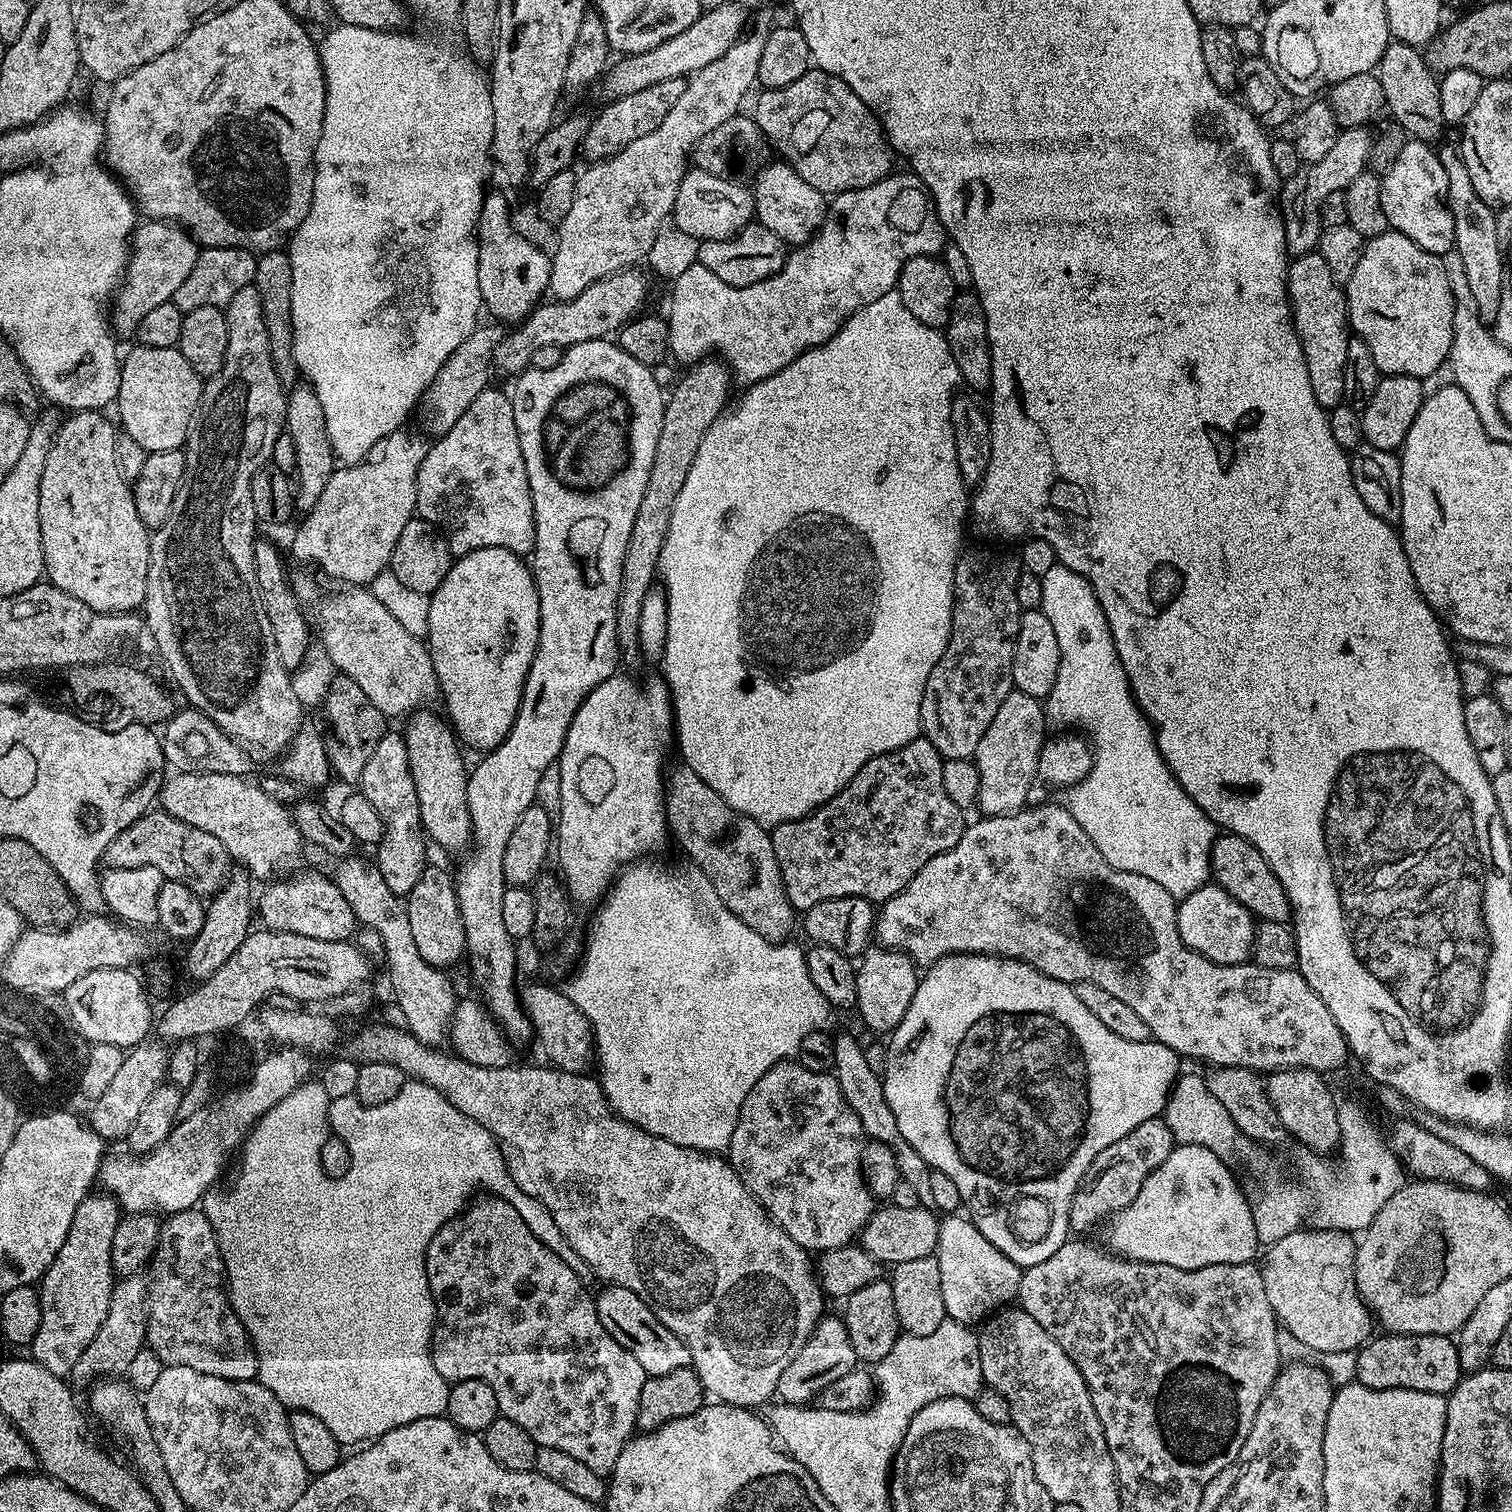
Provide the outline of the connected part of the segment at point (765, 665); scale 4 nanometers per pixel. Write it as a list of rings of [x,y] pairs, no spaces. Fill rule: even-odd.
[[[893,290],[893,291],[890,291],[890,292],[887,292],[887,293],[886,293],[886,294],[882,294],[882,298],[874,298],[874,302],[870,302],[870,306],[862,306],[862,310],[858,310],[858,311],[857,311],[857,312],[855,312],[855,313],[854,313],[854,314],[853,314],[853,315],[852,315],[852,316],[851,316],[851,318],[849,318],[849,319],[848,319],[848,321],[846,321],[846,322],[845,322],[845,324],[843,324],[843,326],[841,326],[841,327],[840,327],[840,329],[838,329],[838,331],[837,331],[837,332],[835,332],[835,333],[834,333],[834,335],[833,335],[833,336],[832,336],[832,337],[831,337],[831,338],[829,338],[829,340],[827,340],[827,341],[826,341],[826,343],[825,343],[825,344],[820,344],[820,345],[818,345],[818,346],[817,346],[817,347],[816,347],[816,348],[811,348],[811,349],[810,349],[810,350],[806,350],[806,351],[805,351],[805,352],[803,352],[803,354],[801,354],[801,355],[800,355],[800,356],[799,356],[799,357],[798,357],[798,358],[794,358],[794,362],[790,362],[790,366],[786,366],[786,367],[785,367],[785,368],[783,368],[783,369],[782,369],[782,370],[778,370],[778,374],[774,374],[774,375],[773,375],[773,376],[771,376],[771,377],[770,377],[770,378],[766,378],[766,379],[765,379],[765,380],[763,380],[763,381],[762,381],[762,382],[758,382],[758,383],[757,383],[757,384],[749,384],[749,385],[747,385],[747,387],[745,387],[745,388],[744,388],[744,389],[743,389],[743,391],[744,391],[744,393],[742,393],[742,394],[741,394],[741,396],[740,396],[740,401],[738,401],[738,402],[737,402],[737,404],[736,404],[736,405],[734,405],[734,404],[735,404],[735,403],[733,403],[733,404],[732,404],[732,405],[731,405],[731,407],[729,407],[729,408],[728,408],[728,409],[727,409],[727,410],[725,410],[725,411],[723,411],[723,412],[721,412],[721,413],[720,413],[720,416],[719,416],[719,418],[718,418],[718,419],[717,419],[717,420],[716,420],[716,421],[715,421],[715,422],[714,422],[714,423],[712,423],[712,424],[711,424],[711,425],[710,425],[710,426],[709,426],[709,428],[708,428],[708,429],[707,429],[707,430],[706,430],[706,438],[702,438],[702,446],[698,446],[698,454],[694,454],[694,466],[690,466],[690,474],[686,474],[686,486],[682,486],[682,490],[678,490],[678,499],[676,499],[676,501],[674,501],[674,514],[670,514],[670,530],[669,530],[669,531],[668,531],[668,533],[667,533],[667,534],[666,534],[666,542],[665,542],[665,543],[664,543],[664,545],[663,545],[663,546],[662,546],[662,554],[661,554],[661,555],[660,555],[660,566],[659,566],[659,569],[658,569],[658,576],[659,576],[659,579],[660,579],[660,580],[661,580],[661,581],[662,581],[662,582],[663,582],[663,579],[664,579],[664,584],[663,584],[663,583],[662,583],[662,591],[663,591],[663,593],[664,593],[664,595],[665,595],[665,596],[667,596],[667,597],[668,597],[668,625],[667,625],[667,626],[666,626],[666,642],[665,642],[665,643],[664,643],[664,651],[663,651],[663,653],[662,653],[662,659],[664,659],[664,673],[662,673],[662,679],[663,679],[663,681],[664,681],[664,683],[665,683],[665,684],[667,684],[667,685],[668,685],[668,691],[669,691],[669,693],[670,693],[670,695],[671,695],[671,697],[672,697],[672,715],[673,715],[673,717],[674,717],[674,740],[675,740],[675,743],[676,743],[676,744],[677,744],[677,745],[678,745],[678,744],[679,744],[679,743],[680,743],[680,752],[681,752],[681,754],[682,754],[682,755],[684,755],[684,756],[681,756],[681,757],[682,757],[682,760],[683,760],[683,763],[685,763],[685,764],[688,764],[688,765],[689,765],[689,766],[690,766],[690,767],[691,767],[691,768],[692,768],[692,769],[693,769],[693,770],[694,770],[694,774],[698,774],[698,778],[702,778],[702,782],[706,782],[706,786],[710,786],[710,790],[714,790],[714,794],[718,794],[718,795],[719,795],[719,796],[721,796],[721,798],[722,798],[722,799],[724,799],[724,801],[725,801],[725,802],[726,802],[726,803],[727,803],[727,804],[728,804],[728,805],[729,805],[729,806],[731,806],[731,807],[732,807],[732,808],[733,808],[733,809],[734,809],[734,810],[738,810],[738,811],[739,811],[739,812],[741,812],[741,813],[742,813],[742,814],[746,814],[746,815],[747,815],[747,816],[749,816],[749,817],[750,817],[750,818],[754,818],[754,822],[758,822],[758,823],[759,823],[759,824],[762,824],[762,825],[764,825],[764,827],[765,827],[765,828],[767,828],[767,829],[769,829],[769,830],[771,830],[771,829],[773,829],[773,828],[777,828],[777,827],[778,827],[778,826],[779,826],[779,825],[780,825],[780,824],[781,824],[781,823],[782,823],[782,822],[790,822],[790,821],[791,821],[791,820],[797,820],[797,819],[798,819],[798,818],[802,818],[802,817],[803,817],[803,816],[808,816],[808,815],[809,815],[809,814],[810,814],[810,813],[811,813],[811,812],[812,812],[812,811],[814,811],[814,809],[816,809],[816,808],[821,808],[821,807],[822,807],[822,805],[823,805],[823,804],[828,804],[828,803],[829,803],[829,802],[830,802],[830,798],[834,798],[834,797],[835,797],[835,796],[836,796],[836,795],[838,795],[838,793],[839,793],[839,792],[840,792],[840,791],[841,791],[841,790],[842,790],[842,789],[844,789],[844,788],[845,788],[845,786],[846,786],[846,785],[848,785],[848,783],[849,783],[849,782],[850,782],[850,778],[854,778],[854,774],[858,774],[858,770],[862,770],[862,766],[866,766],[866,762],[870,762],[870,758],[874,758],[874,757],[875,757],[875,756],[877,756],[877,755],[878,755],[878,754],[886,754],[886,753],[887,753],[887,752],[889,752],[889,751],[890,751],[890,750],[898,750],[898,749],[899,749],[899,748],[901,748],[901,747],[902,747],[902,746],[906,746],[906,745],[907,745],[907,744],[908,744],[908,743],[910,743],[910,741],[911,741],[911,740],[914,740],[914,739],[917,739],[917,737],[919,737],[919,736],[920,736],[920,735],[921,735],[921,732],[922,732],[922,729],[921,729],[921,726],[920,726],[920,707],[921,707],[921,706],[922,706],[922,694],[923,694],[923,693],[924,693],[924,687],[925,687],[925,686],[926,686],[926,678],[930,678],[930,670],[934,670],[934,666],[938,666],[938,658],[942,658],[942,654],[943,654],[943,653],[944,653],[944,651],[945,651],[945,650],[946,650],[946,646],[947,646],[947,645],[948,645],[948,639],[949,639],[949,638],[950,638],[950,634],[951,634],[951,633],[952,633],[952,587],[953,587],[953,586],[954,586],[954,570],[955,570],[955,569],[956,569],[956,559],[957,559],[957,558],[959,558],[959,557],[960,557],[960,553],[961,553],[961,551],[962,551],[962,545],[960,545],[960,543],[962,543],[962,542],[963,542],[963,540],[964,540],[964,519],[966,519],[966,518],[967,518],[967,519],[969,519],[969,516],[970,516],[970,492],[969,492],[969,489],[968,489],[968,488],[967,488],[967,487],[965,487],[965,485],[964,485],[964,482],[963,482],[963,480],[962,480],[962,474],[960,474],[960,473],[959,473],[959,468],[958,468],[958,458],[956,458],[956,457],[955,457],[955,440],[954,440],[954,430],[953,430],[953,429],[952,429],[952,426],[951,426],[951,406],[952,406],[952,401],[953,401],[953,399],[954,399],[954,397],[955,397],[955,396],[956,396],[956,395],[957,395],[957,392],[958,392],[958,391],[956,391],[956,387],[958,387],[958,386],[959,386],[959,387],[961,387],[961,384],[962,384],[962,381],[961,381],[961,378],[960,378],[960,371],[959,371],[959,370],[958,370],[958,362],[954,362],[954,354],[953,354],[953,353],[952,353],[952,351],[951,351],[951,350],[950,350],[950,346],[949,346],[949,345],[948,345],[948,337],[947,337],[947,335],[945,335],[945,333],[944,333],[944,332],[943,332],[943,331],[941,331],[941,329],[939,329],[939,328],[931,328],[931,327],[930,327],[930,326],[926,326],[926,325],[925,325],[925,324],[923,324],[923,323],[922,323],[922,322],[918,322],[918,318],[914,318],[914,314],[910,314],[910,310],[906,310],[906,306],[905,306],[905,305],[904,305],[904,303],[903,303],[903,302],[902,302],[902,298],[901,298],[901,297],[900,297],[900,294],[899,294],[899,291],[896,291],[896,290]]]

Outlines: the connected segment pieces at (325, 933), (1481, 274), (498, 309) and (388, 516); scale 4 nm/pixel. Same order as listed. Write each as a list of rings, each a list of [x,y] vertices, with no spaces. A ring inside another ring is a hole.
[[[299,872],[293,880],[277,879],[265,887],[269,888],[261,896],[259,893],[258,916],[264,919],[263,927],[274,932],[302,934],[306,938],[348,940],[355,933],[358,921],[354,910],[350,910],[350,902],[342,898],[335,879],[327,880],[320,872]]]
[[[1455,143],[1446,145],[1444,149],[1441,147],[1438,155],[1448,175],[1448,209],[1454,218],[1456,239],[1454,256],[1460,259],[1468,296],[1476,303],[1473,304],[1474,310],[1485,322],[1491,322],[1496,319],[1502,294],[1506,290],[1504,254],[1500,250],[1502,237],[1496,221],[1498,212],[1486,202],[1482,202],[1482,198],[1478,198],[1478,190],[1474,190],[1474,182],[1470,182],[1470,170],[1466,170],[1459,147]]]
[[[492,190],[485,195],[476,223],[478,242],[478,290],[481,305],[493,321],[516,326],[528,319],[534,304],[527,300],[528,288],[547,289],[552,283],[552,257],[535,248],[512,225],[512,208],[503,191]]]
[[[395,428],[390,434],[378,438],[374,446],[356,464],[337,467],[330,474],[330,482],[322,489],[322,498],[304,517],[304,522],[292,540],[292,556],[304,564],[317,564],[328,576],[348,584],[344,586],[368,586],[380,571],[392,563],[394,546],[416,512],[416,479],[418,466],[426,458],[430,444],[420,436],[411,436],[404,428]]]

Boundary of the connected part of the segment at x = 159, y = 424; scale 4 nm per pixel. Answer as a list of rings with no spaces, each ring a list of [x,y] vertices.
[[[135,347],[126,352],[120,366],[120,385],[114,401],[114,409],[120,415],[119,427],[123,435],[134,438],[148,452],[183,449],[200,411],[205,381],[186,362],[179,347]]]

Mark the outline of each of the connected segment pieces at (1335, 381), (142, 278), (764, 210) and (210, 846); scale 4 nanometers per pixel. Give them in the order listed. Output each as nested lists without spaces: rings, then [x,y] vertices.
[[[1320,251],[1291,257],[1288,266],[1288,300],[1292,303],[1292,325],[1296,327],[1298,338],[1302,342],[1302,350],[1306,354],[1306,370],[1310,370],[1310,386],[1314,390],[1314,398],[1318,398],[1318,402],[1325,410],[1337,408],[1346,400],[1344,371],[1346,346],[1350,339],[1348,298],[1345,289],[1334,278],[1334,274],[1330,274],[1330,266],[1326,266],[1326,258],[1322,258]]]
[[[151,218],[137,223],[130,241],[128,271],[122,281],[122,291],[114,308],[115,331],[121,337],[122,335],[131,337],[142,322],[142,318],[150,314],[150,310],[169,303],[178,286],[186,282],[190,270],[194,270],[201,251],[201,245],[197,244],[189,232],[179,224]]]
[[[765,163],[754,177],[751,185],[752,200],[756,203],[755,223],[761,224],[770,234],[778,234],[785,245],[799,246],[815,236],[826,215],[825,193],[814,190],[810,182],[798,178],[789,164]]]
[[[149,810],[139,816],[110,846],[106,846],[103,863],[108,868],[133,868],[134,866],[154,866],[162,870],[165,880],[182,882],[201,898],[211,898],[220,891],[230,876],[228,851],[206,830],[198,830],[186,822],[178,822],[163,810]]]

